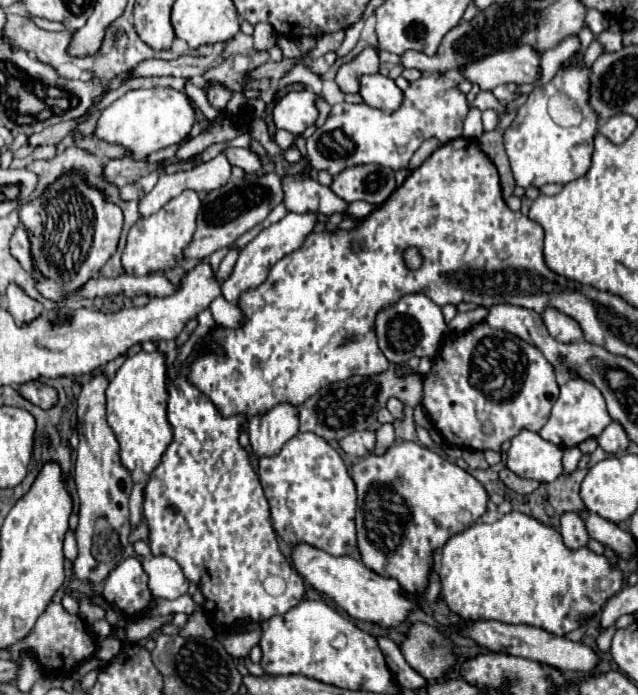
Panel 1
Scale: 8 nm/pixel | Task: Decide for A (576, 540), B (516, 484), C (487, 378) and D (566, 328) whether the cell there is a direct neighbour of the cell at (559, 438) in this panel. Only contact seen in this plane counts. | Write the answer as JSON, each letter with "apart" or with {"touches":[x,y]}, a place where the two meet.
{"A":"apart","B":"apart","C":{"touches":[551,408]},"D":"apart"}

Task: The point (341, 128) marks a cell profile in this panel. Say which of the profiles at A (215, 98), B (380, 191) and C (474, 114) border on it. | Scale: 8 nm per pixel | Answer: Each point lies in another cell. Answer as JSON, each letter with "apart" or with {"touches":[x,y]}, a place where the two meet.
{"A":"apart","B":{"touches":[365,164]},"C":{"touches":[463,121]}}

